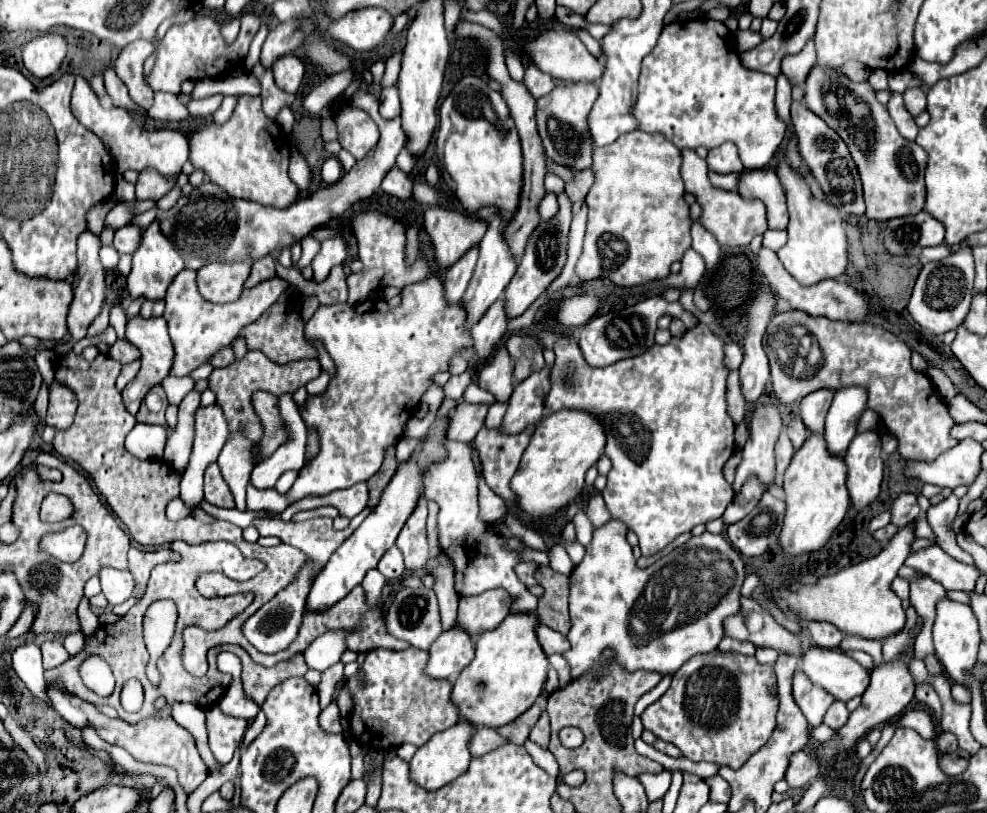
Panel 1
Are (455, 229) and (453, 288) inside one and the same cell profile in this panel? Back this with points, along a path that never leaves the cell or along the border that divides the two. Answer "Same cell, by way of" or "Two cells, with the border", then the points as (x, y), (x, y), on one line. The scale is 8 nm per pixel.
Two cells, with the border (443, 273), (453, 265), (456, 265), (456, 262), (471, 249), (479, 247)

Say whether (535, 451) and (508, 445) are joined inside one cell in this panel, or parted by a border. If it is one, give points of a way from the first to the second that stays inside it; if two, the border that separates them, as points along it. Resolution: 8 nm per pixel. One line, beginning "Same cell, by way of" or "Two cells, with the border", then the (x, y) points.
Two cells, with the border (515, 503), (515, 494), (510, 488), (510, 482), (518, 469), (522, 454), (529, 444), (530, 436), (533, 432), (532, 428)

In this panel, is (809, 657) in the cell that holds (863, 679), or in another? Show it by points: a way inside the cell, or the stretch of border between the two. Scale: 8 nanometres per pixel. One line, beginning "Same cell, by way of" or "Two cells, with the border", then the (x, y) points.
Same cell, by way of (836, 672)

